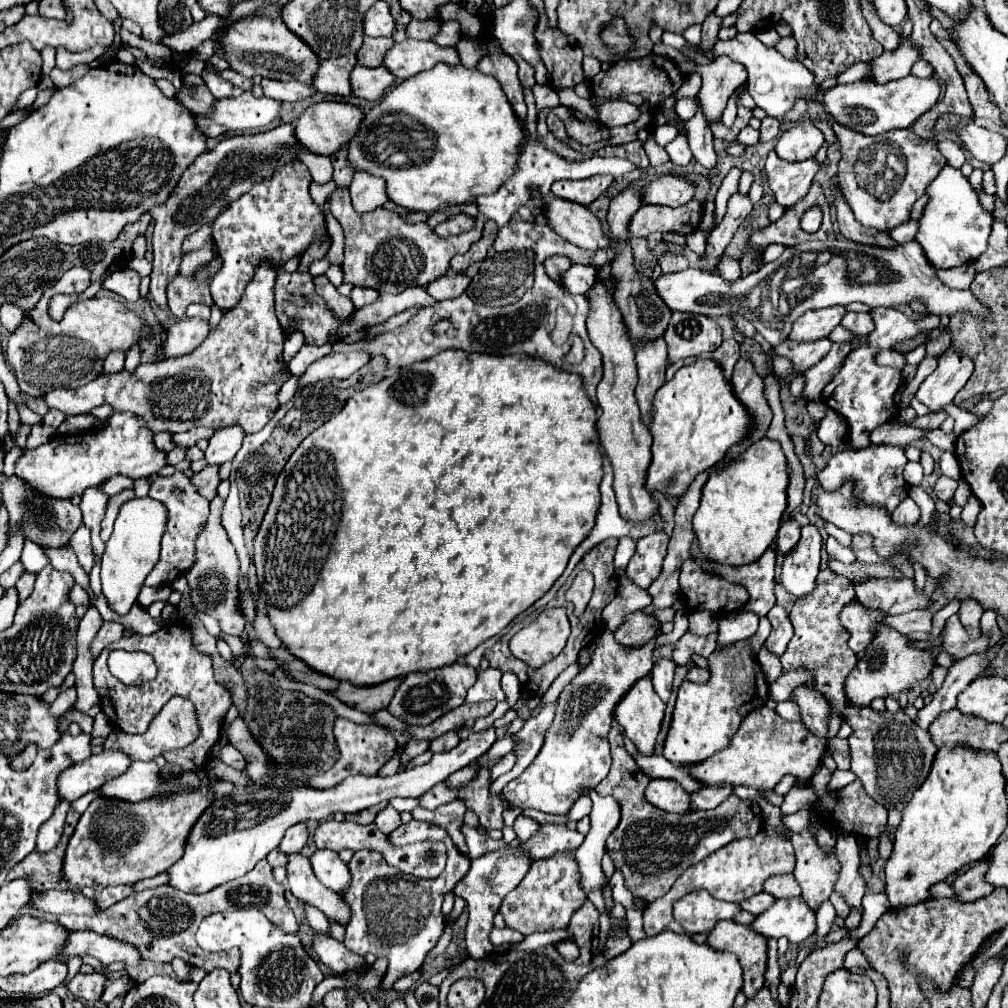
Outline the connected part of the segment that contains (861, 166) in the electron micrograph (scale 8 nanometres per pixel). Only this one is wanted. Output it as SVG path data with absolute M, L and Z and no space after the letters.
M835 122L831 124L843 152L837 172L839 188L847 204L855 212L855 218L863 226L885 232L907 222L911 218L911 208L915 200L927 192L927 186L947 164L937 148L937 140L923 140L909 128L891 130L885 136L863 136Z

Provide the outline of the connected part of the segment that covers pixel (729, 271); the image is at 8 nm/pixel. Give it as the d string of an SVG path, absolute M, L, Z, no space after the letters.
M723 256L723 262L719 264L719 274L723 278L739 278L741 276L741 268L739 268L739 262L731 256Z

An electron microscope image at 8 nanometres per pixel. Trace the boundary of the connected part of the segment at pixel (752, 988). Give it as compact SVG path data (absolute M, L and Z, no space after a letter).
M719 920L707 932L707 944L719 952L731 952L743 966L743 994L753 998L765 984L767 968L767 938L751 926L735 920Z

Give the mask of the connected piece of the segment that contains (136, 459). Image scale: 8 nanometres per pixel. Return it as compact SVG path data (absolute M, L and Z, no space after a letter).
M115 412L107 426L93 432L81 434L57 434L47 444L27 450L15 464L15 476L25 478L41 494L51 494L53 498L81 496L85 488L99 486L113 474L123 474L129 478L153 476L167 464L167 452L159 450L153 442L153 432L145 426L143 418L129 412Z

